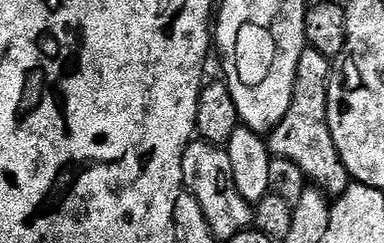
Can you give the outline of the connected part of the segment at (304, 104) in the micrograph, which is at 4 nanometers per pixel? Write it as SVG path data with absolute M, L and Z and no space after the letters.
M306 46L299 56L292 87L292 104L278 127L269 132L266 143L271 157L284 158L296 164L307 179L332 198L338 198L352 182L333 144L328 122L328 76L330 60Z

